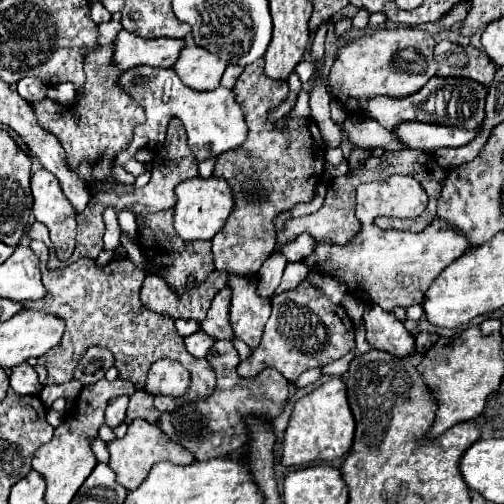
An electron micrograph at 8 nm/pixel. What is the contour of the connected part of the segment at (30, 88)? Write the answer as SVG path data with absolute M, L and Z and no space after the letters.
M26 76L26 80L18 82L18 94L28 102L42 100L46 96L46 90L46 84L42 84L42 80L34 80L34 76Z

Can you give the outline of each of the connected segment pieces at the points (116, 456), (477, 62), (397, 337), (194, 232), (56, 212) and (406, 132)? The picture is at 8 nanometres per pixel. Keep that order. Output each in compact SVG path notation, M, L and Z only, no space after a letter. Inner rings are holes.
M132 420L128 424L128 432L124 438L114 438L112 442L108 442L108 452L110 452L110 462L108 466L116 472L116 480L118 484L124 484L126 490L134 490L140 486L140 482L148 476L148 470L152 468L152 464L160 462L160 460L168 460L172 464L190 464L194 462L194 456L178 446L176 442L172 442L166 434L162 434L162 430L158 430L156 426L148 424L146 420Z
M442 40L434 46L434 58L438 58L438 76L464 76L480 84L490 84L496 72L492 60L474 46L460 46Z
M366 306L364 312L366 324L366 342L376 348L390 352L392 356L404 358L416 354L414 336L404 328L400 320L392 312L382 312L378 306Z
M190 178L178 184L176 192L176 206L174 206L174 228L178 236L186 242L196 242L196 240L212 240L218 230L222 230L228 214L232 212L234 198L232 192L222 178Z
M48 170L32 174L32 196L34 196L34 218L48 226L50 240L60 260L68 260L74 250L76 236L76 210L60 190L58 178Z
M406 122L394 128L394 136L402 142L402 146L418 152L432 152L438 148L460 148L468 144L476 136L476 132L478 128L464 130L464 128L448 128L424 122Z

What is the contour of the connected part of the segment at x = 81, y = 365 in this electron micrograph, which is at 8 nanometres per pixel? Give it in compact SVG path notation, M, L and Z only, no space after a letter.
M92 346L90 350L86 350L82 360L78 362L78 366L74 370L74 378L80 380L84 386L94 384L96 380L104 378L106 370L112 364L114 364L114 356L110 350L100 348L100 346Z

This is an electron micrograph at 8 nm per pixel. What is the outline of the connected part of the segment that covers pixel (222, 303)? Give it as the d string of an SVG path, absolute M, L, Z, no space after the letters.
M222 288L208 310L206 320L200 323L200 329L204 330L208 336L214 336L216 340L231 341L235 338L230 322L228 322L228 310L230 310L230 288Z

